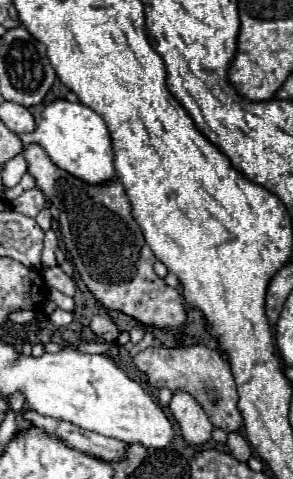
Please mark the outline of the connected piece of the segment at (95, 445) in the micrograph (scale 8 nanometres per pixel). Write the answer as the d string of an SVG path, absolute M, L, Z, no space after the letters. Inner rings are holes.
M22 411L22 417L26 421L30 421L34 427L38 427L40 431L44 431L46 435L60 437L68 447L78 449L78 451L88 453L88 455L94 455L94 457L102 457L106 461L120 461L126 447L128 447L124 441L80 429L68 421L42 417L34 411Z

